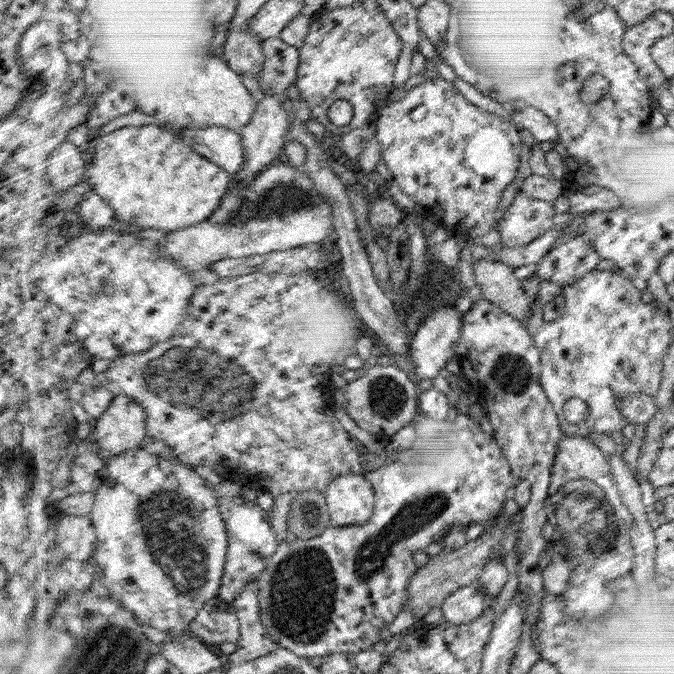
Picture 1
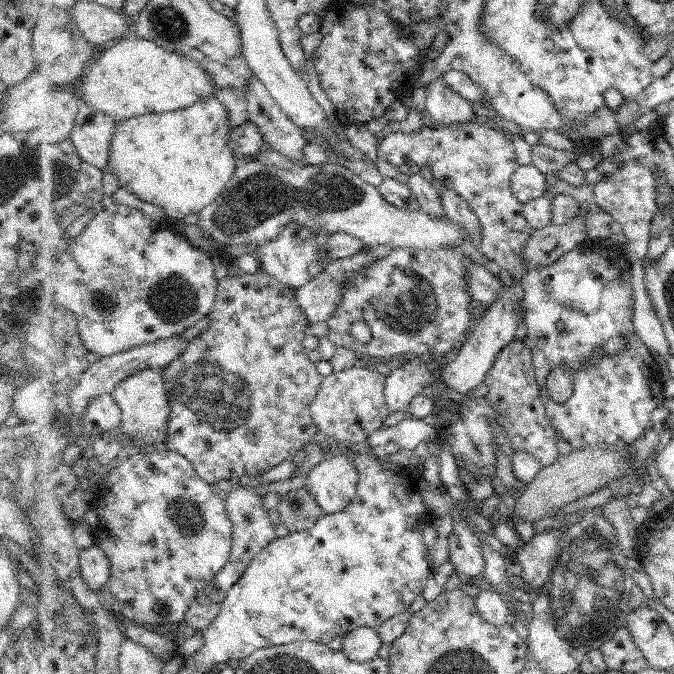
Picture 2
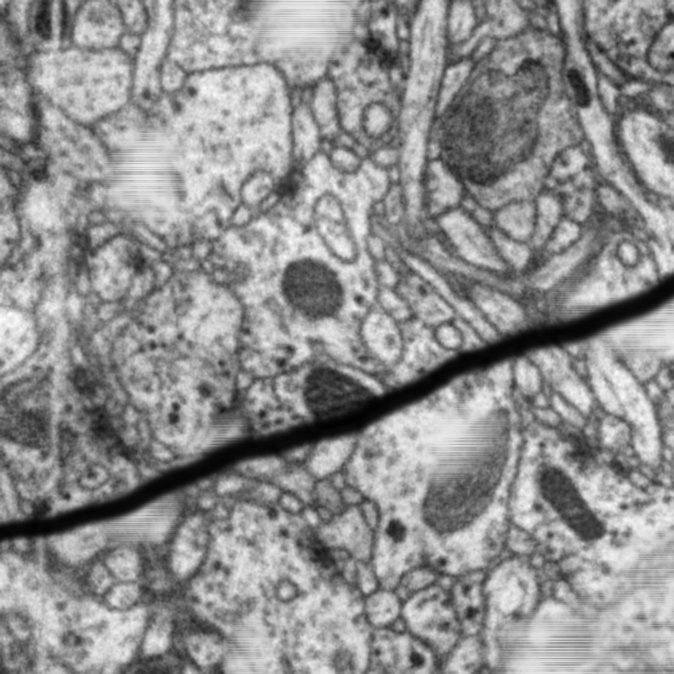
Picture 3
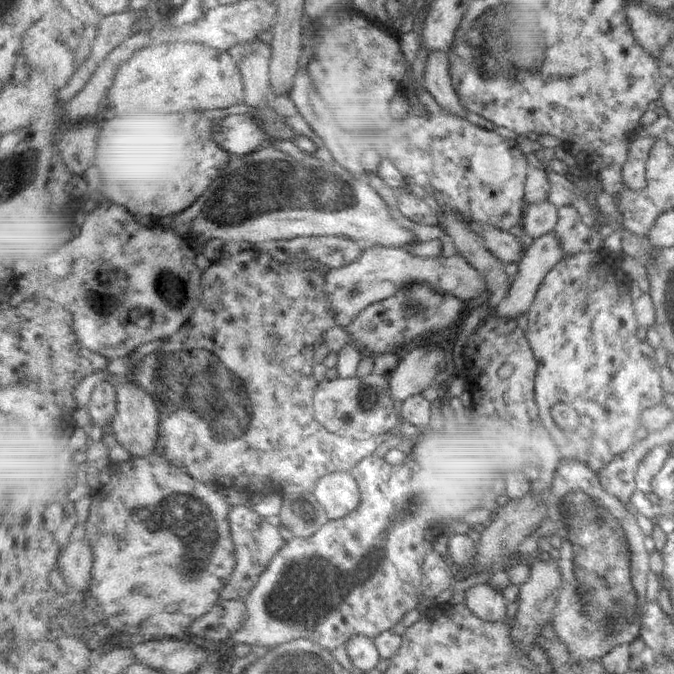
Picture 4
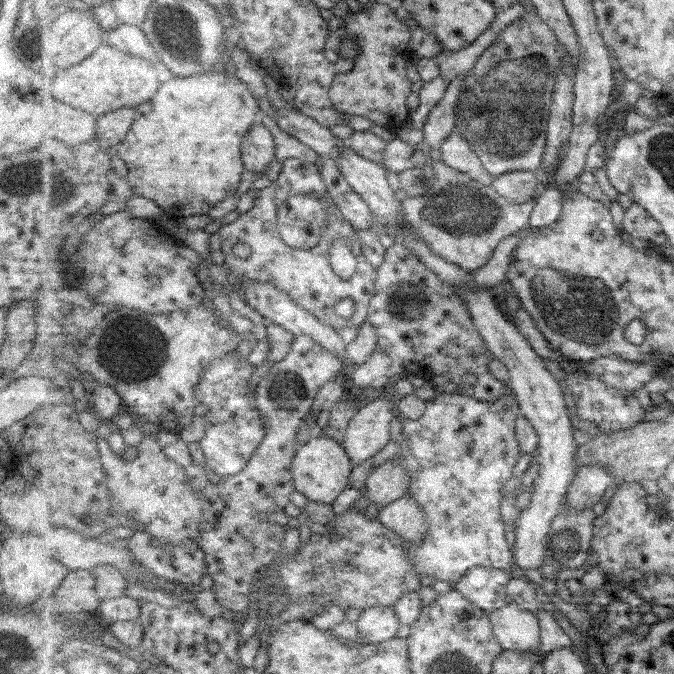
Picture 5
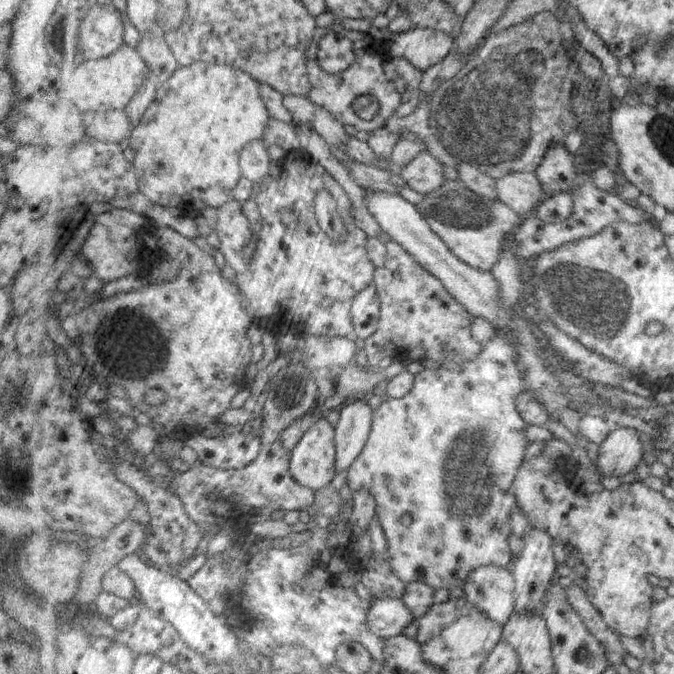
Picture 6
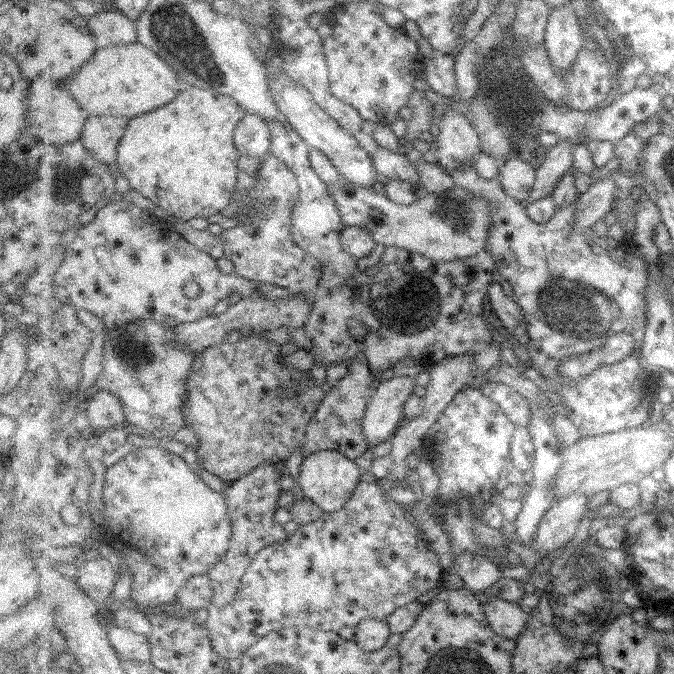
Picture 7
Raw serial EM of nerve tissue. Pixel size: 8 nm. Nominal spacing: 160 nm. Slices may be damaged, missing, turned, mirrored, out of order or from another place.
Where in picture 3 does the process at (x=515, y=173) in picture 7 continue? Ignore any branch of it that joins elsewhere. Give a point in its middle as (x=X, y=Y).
(x=519, y=220)

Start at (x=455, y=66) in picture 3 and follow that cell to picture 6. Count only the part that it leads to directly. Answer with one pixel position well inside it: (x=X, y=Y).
(x=493, y=3)

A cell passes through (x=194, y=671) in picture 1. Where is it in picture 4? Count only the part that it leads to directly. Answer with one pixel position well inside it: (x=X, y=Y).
(x=172, y=655)

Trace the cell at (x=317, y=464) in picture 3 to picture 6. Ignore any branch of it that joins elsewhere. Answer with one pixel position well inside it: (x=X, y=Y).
(x=354, y=428)

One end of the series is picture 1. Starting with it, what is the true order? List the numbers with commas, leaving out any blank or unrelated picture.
1, 4, 2, 7, 5, 6, 3

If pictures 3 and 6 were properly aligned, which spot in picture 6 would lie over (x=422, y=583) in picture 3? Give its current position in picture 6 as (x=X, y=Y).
(x=441, y=590)

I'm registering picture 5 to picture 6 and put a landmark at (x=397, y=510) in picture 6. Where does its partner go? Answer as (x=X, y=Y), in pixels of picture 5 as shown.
(x=406, y=520)

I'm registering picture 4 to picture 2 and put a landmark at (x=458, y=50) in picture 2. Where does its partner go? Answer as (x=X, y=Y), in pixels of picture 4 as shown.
(x=458, y=61)

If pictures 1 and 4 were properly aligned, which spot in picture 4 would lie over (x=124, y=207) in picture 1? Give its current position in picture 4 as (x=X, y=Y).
(x=127, y=202)

